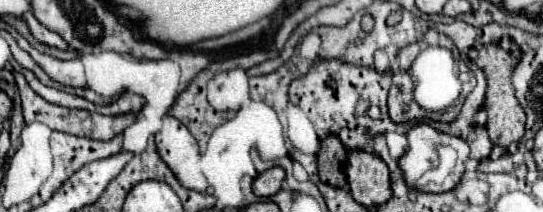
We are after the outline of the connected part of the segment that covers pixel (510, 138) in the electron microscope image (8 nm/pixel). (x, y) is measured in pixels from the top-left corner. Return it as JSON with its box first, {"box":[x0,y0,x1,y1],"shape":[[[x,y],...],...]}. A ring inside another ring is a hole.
{"box":[477,44,525,146],"shape":[[[487,44],[487,46],[479,48],[477,66],[485,72],[485,78],[487,78],[485,110],[487,110],[487,132],[489,132],[491,142],[495,146],[509,146],[513,142],[519,142],[525,134],[525,112],[519,106],[519,102],[515,98],[513,84],[511,84],[511,74],[513,74],[513,68],[515,68],[515,60],[501,46]]]}

